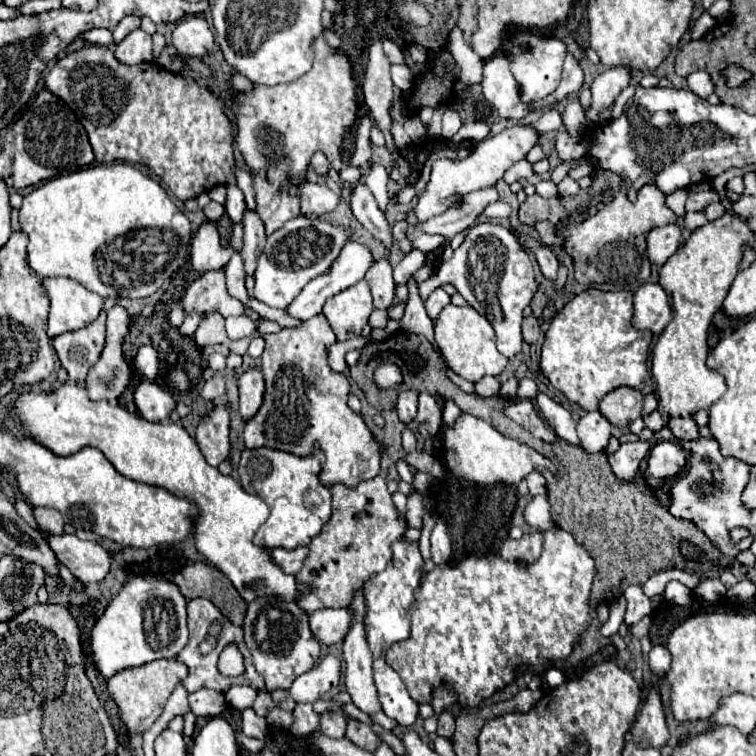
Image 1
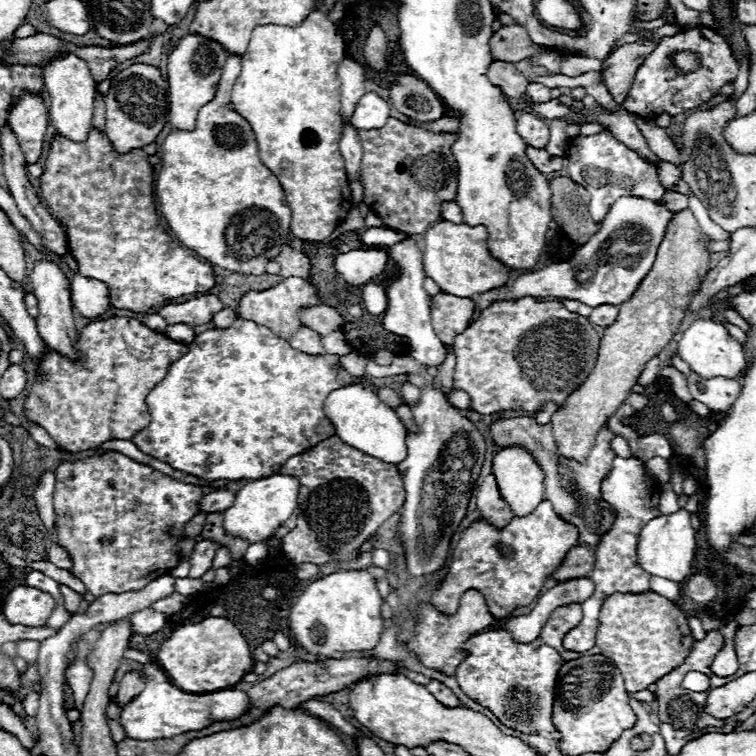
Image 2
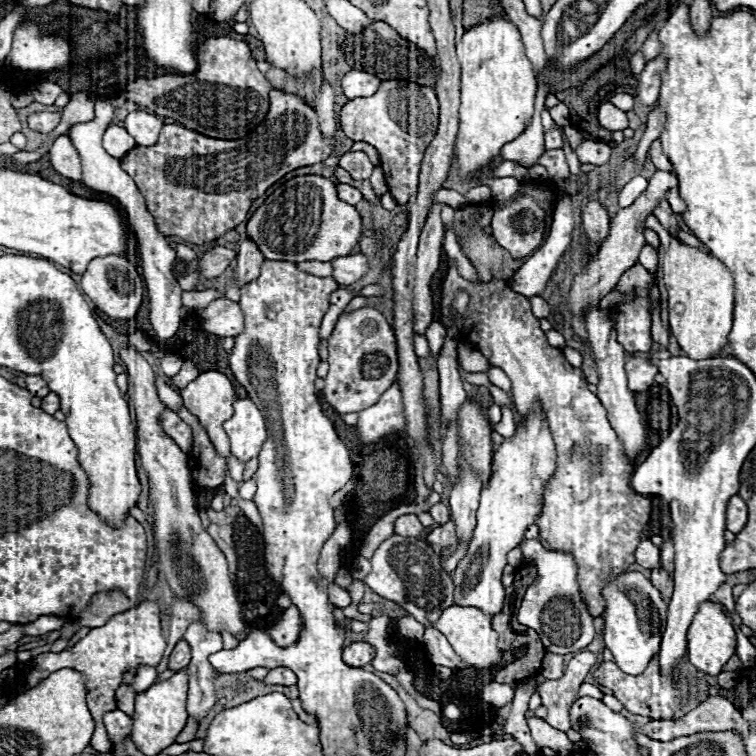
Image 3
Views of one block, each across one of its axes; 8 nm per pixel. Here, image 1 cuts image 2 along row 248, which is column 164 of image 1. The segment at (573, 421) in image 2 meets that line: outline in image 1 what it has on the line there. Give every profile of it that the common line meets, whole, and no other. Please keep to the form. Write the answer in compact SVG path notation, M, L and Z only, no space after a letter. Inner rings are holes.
M162 658L162 660L146 662L142 666L120 670L108 680L108 692L118 704L120 716L130 734L142 734L156 722L172 690L182 682L184 676L188 676L188 668L182 662L178 662L176 658Z

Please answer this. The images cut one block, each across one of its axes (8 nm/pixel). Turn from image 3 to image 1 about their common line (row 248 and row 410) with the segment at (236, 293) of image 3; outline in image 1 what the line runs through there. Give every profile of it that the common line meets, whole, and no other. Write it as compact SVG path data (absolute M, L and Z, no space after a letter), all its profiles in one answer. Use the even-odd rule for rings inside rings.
M248 370L238 380L240 388L240 416L244 422L254 418L264 400L264 378L260 370Z

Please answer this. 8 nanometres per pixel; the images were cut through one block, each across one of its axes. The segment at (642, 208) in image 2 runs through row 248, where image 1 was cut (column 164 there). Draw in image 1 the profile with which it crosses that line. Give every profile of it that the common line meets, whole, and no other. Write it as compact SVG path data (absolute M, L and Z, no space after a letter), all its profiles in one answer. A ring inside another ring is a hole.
M142 576L130 580L106 608L92 630L92 652L100 674L108 680L112 674L152 662L172 658L188 644L186 598L180 588L158 576Z

